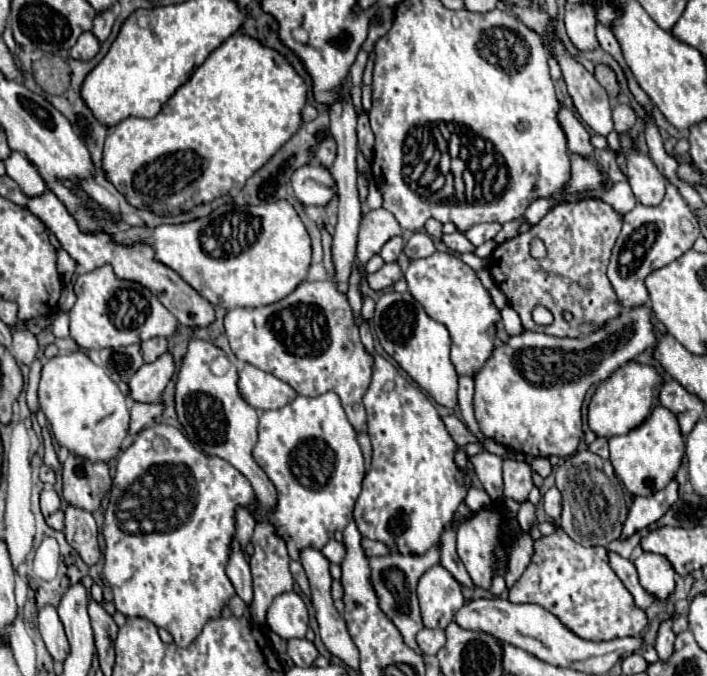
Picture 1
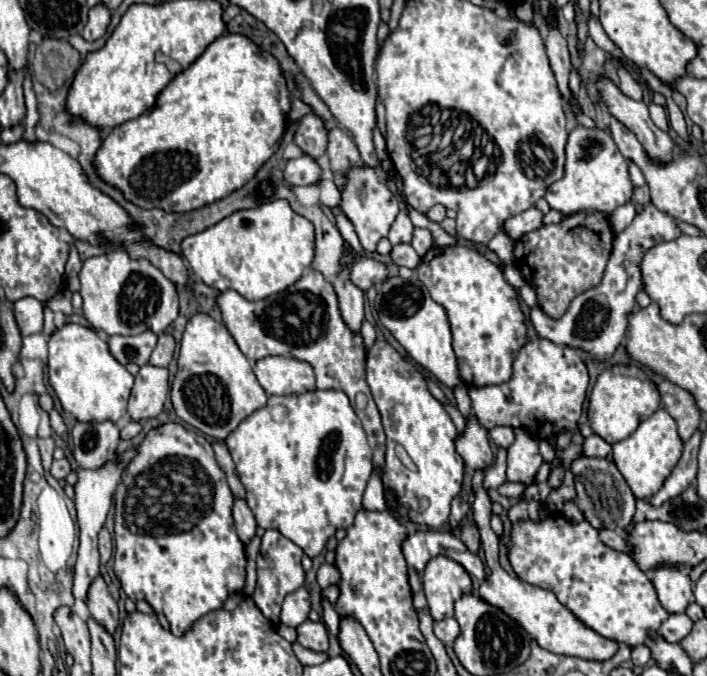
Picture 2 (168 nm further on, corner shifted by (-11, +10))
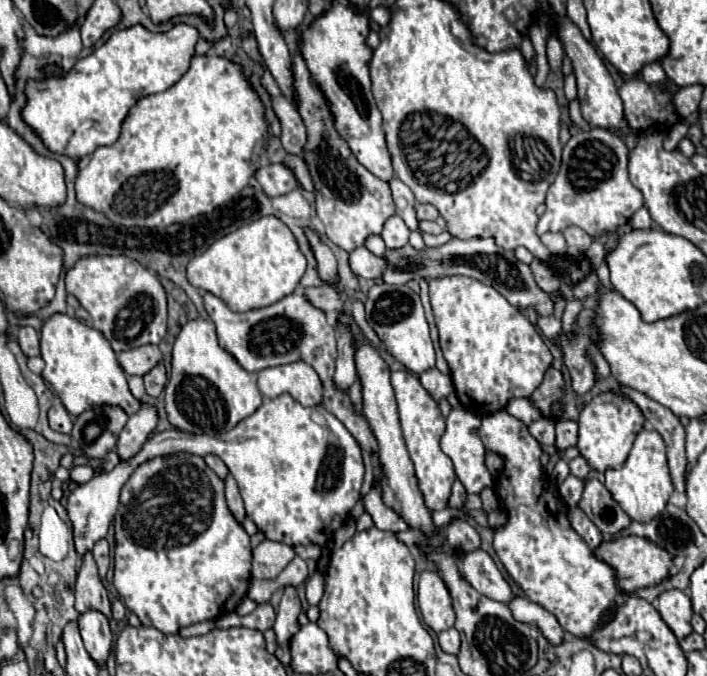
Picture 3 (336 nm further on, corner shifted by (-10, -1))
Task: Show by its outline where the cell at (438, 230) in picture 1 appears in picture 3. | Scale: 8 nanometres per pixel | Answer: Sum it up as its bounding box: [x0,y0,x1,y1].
[417,205,439,221]

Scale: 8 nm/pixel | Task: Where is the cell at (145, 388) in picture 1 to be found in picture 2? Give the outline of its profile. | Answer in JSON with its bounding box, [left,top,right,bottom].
[128,364,170,422]

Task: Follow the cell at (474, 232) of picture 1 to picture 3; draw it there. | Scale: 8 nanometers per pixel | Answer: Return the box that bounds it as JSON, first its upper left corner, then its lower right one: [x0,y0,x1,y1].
[537,129,643,237]

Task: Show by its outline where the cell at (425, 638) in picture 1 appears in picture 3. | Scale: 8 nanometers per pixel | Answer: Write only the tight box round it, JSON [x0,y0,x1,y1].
[437,629,459,655]

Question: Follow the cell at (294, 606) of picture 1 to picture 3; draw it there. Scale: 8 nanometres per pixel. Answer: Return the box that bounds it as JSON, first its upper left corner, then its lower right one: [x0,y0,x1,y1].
[273,587,301,645]

